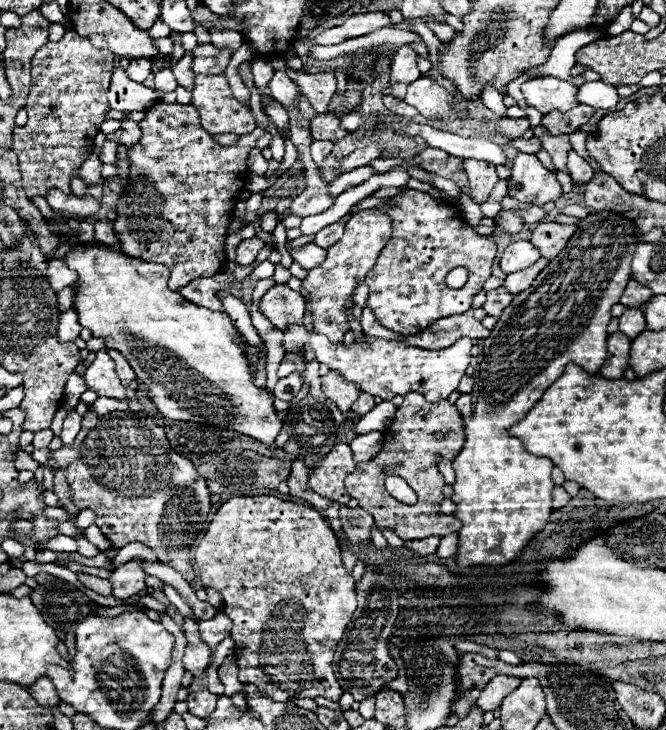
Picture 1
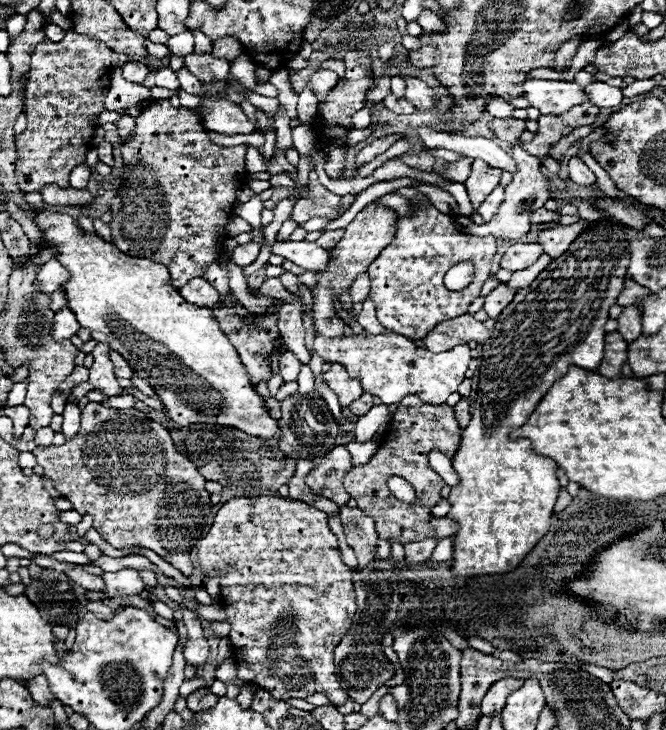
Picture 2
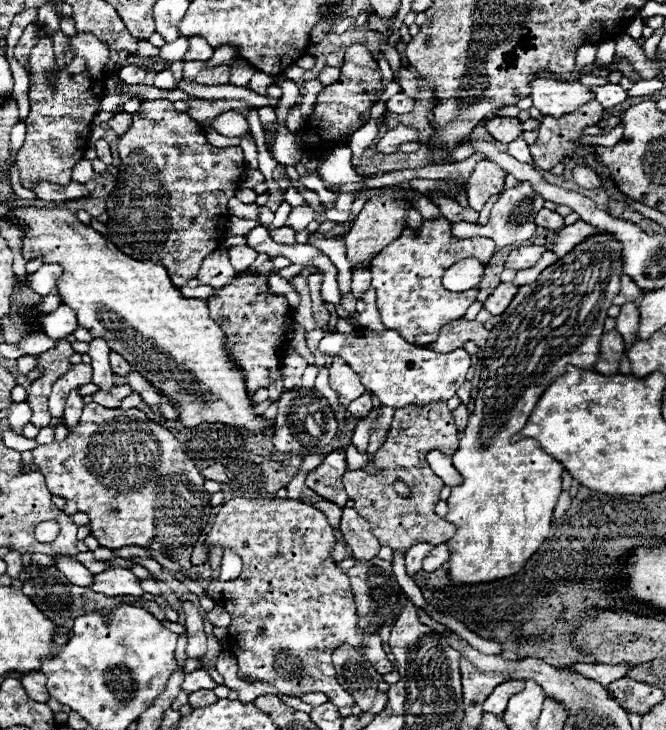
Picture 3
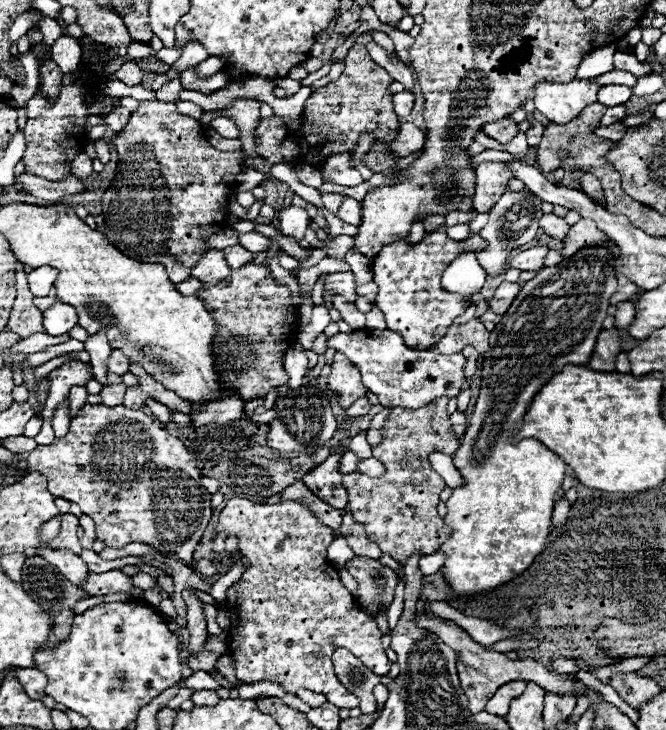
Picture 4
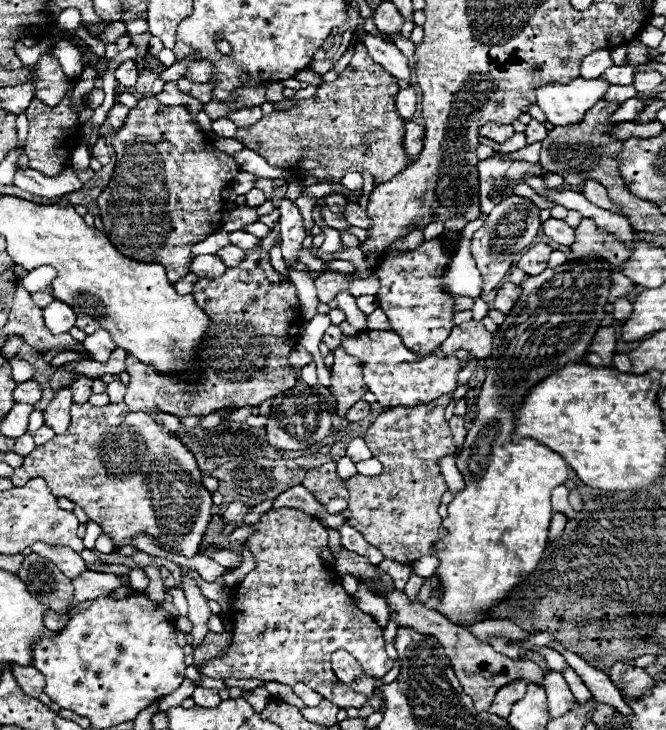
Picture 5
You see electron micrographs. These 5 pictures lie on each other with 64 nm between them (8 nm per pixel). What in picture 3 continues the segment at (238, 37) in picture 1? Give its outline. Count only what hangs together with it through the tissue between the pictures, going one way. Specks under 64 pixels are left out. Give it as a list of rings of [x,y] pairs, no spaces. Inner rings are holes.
[[[218,46],[216,52],[214,52],[214,56],[212,56],[208,62],[210,62],[210,66],[212,66],[212,64],[228,64],[228,66],[230,66],[230,64],[236,60],[236,56],[238,56],[236,48]]]

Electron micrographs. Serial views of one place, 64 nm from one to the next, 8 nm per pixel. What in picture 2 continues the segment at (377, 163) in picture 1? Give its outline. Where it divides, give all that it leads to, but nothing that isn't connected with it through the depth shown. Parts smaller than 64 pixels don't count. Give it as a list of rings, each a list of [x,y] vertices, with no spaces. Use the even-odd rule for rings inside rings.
[[[388,160],[386,164],[378,166],[374,170],[374,180],[376,182],[382,182],[382,180],[396,180],[396,178],[402,178],[402,176],[408,176],[408,178],[414,178],[414,180],[422,180],[422,182],[428,182],[428,184],[434,184],[434,186],[444,186],[448,184],[446,178],[438,176],[438,174],[432,174],[432,172],[424,172],[424,170],[418,170],[418,168],[412,168],[412,166],[406,166],[402,164],[400,160]]]

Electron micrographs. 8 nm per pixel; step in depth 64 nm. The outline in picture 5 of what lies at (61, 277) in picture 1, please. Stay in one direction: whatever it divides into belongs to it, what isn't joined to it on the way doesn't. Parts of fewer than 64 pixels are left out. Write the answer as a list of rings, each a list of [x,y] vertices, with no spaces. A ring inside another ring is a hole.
[[[40,266],[36,270],[30,270],[22,278],[22,284],[30,294],[36,294],[36,292],[46,292],[54,278],[56,278],[56,270],[52,266]]]

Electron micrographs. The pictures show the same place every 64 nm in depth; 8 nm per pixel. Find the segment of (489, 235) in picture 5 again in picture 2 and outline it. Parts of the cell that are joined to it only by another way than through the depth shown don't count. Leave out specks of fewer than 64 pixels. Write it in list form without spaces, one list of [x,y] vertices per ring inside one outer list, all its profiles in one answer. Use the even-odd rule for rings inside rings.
[[[514,142],[512,144],[512,158],[516,160],[516,172],[514,172],[514,178],[512,182],[506,186],[506,196],[504,196],[504,202],[502,206],[498,208],[498,214],[486,222],[484,226],[482,224],[474,224],[472,220],[468,218],[458,218],[458,230],[466,230],[470,234],[478,234],[478,236],[498,236],[498,238],[504,238],[504,240],[518,240],[522,238],[524,234],[528,234],[530,230],[530,214],[538,208],[542,208],[546,204],[546,200],[550,200],[554,196],[554,190],[552,190],[552,184],[548,182],[548,178],[542,174],[542,166],[540,166],[540,160],[528,152],[524,152],[520,148],[520,142]]]

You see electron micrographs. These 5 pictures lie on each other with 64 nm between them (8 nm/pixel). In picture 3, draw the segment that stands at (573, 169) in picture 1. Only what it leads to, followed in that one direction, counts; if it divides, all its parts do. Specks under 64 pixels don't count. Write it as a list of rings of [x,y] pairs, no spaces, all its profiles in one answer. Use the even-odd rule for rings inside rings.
[[[574,166],[574,170],[572,170],[572,180],[580,186],[580,188],[586,188],[586,190],[596,190],[596,188],[600,188],[600,178],[598,178],[598,174],[592,170],[592,168],[588,168],[588,166]]]

